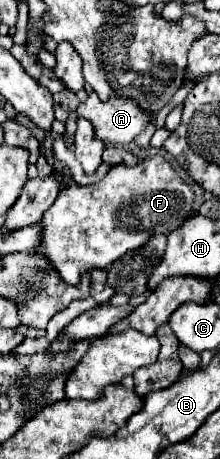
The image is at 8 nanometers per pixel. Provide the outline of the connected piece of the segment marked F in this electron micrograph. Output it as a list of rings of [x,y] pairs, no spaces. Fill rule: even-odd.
[[[155,155],[151,159],[139,161],[135,167],[115,165],[97,185],[83,187],[71,181],[65,189],[61,189],[55,203],[45,211],[41,219],[41,241],[37,253],[41,253],[53,269],[57,269],[61,281],[67,285],[77,285],[83,271],[91,269],[107,269],[113,261],[117,261],[123,253],[137,249],[147,243],[151,235],[165,233],[169,235],[177,229],[187,217],[193,215],[193,191],[181,177],[173,171],[173,167],[161,157]]]

